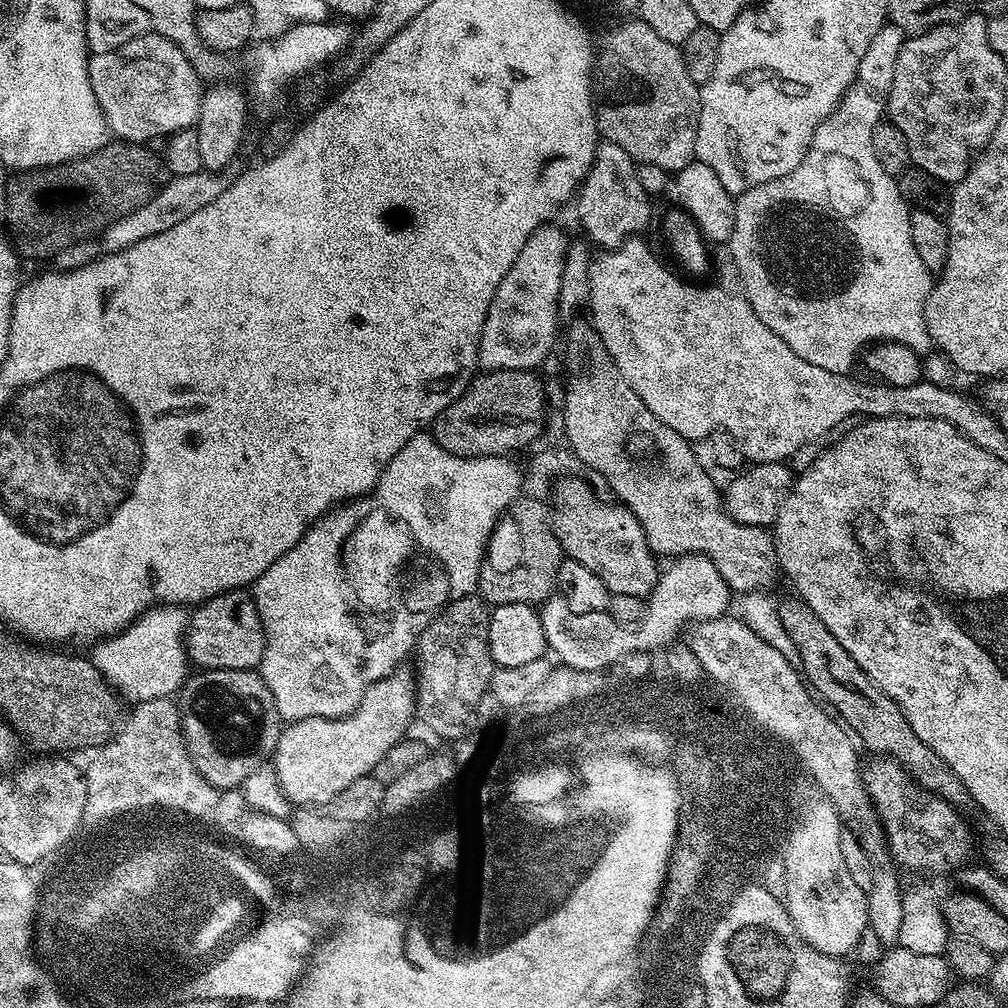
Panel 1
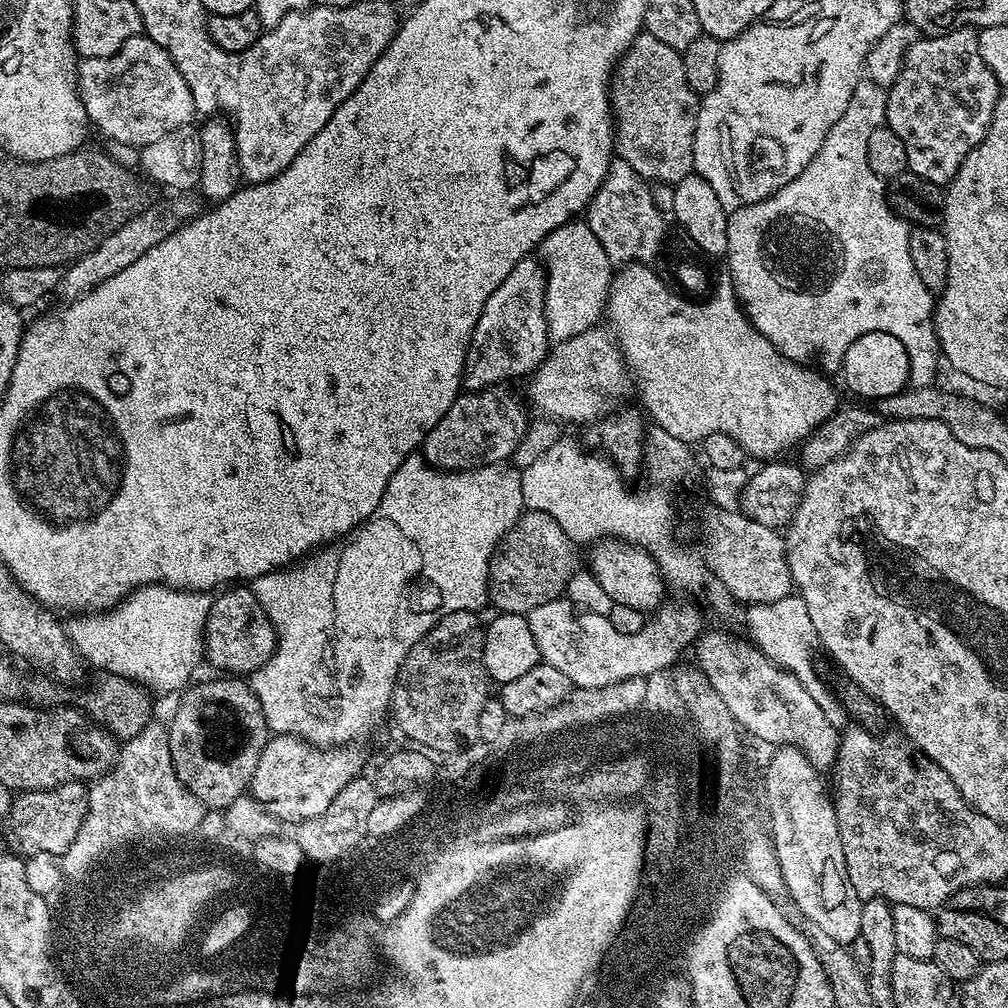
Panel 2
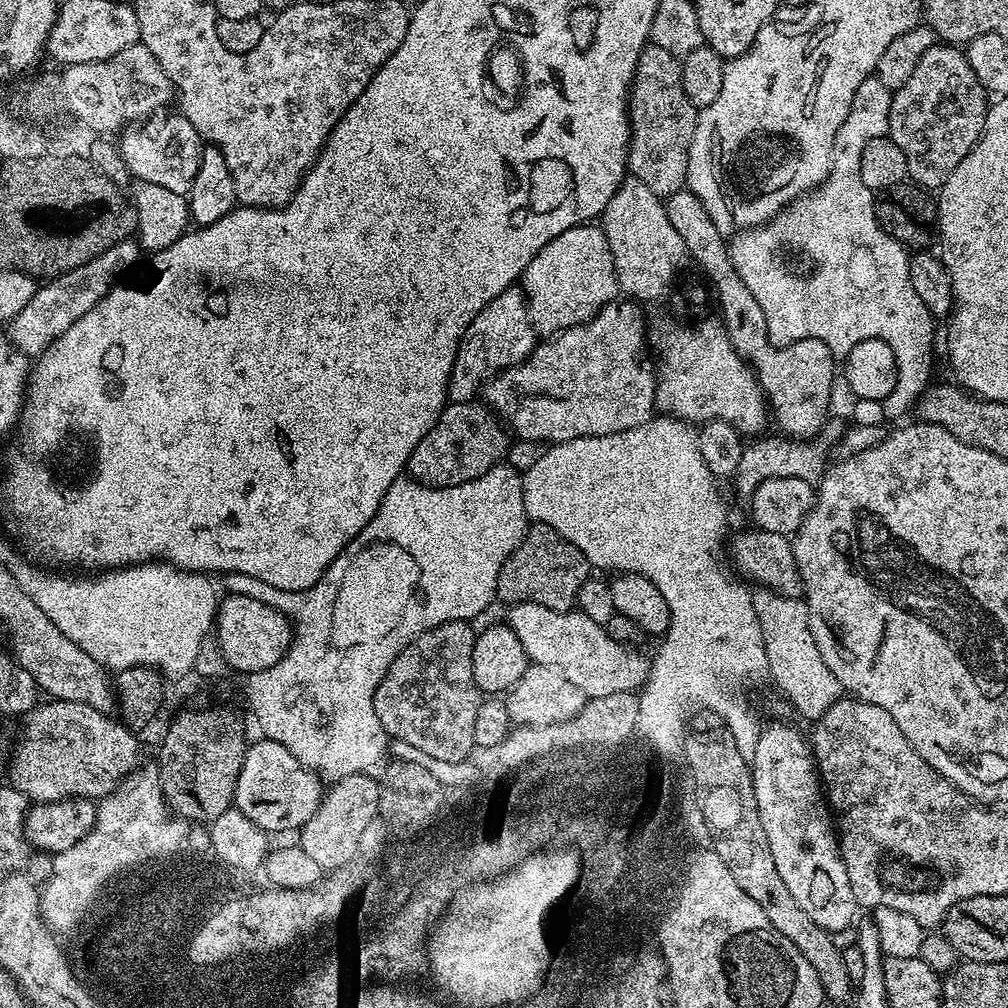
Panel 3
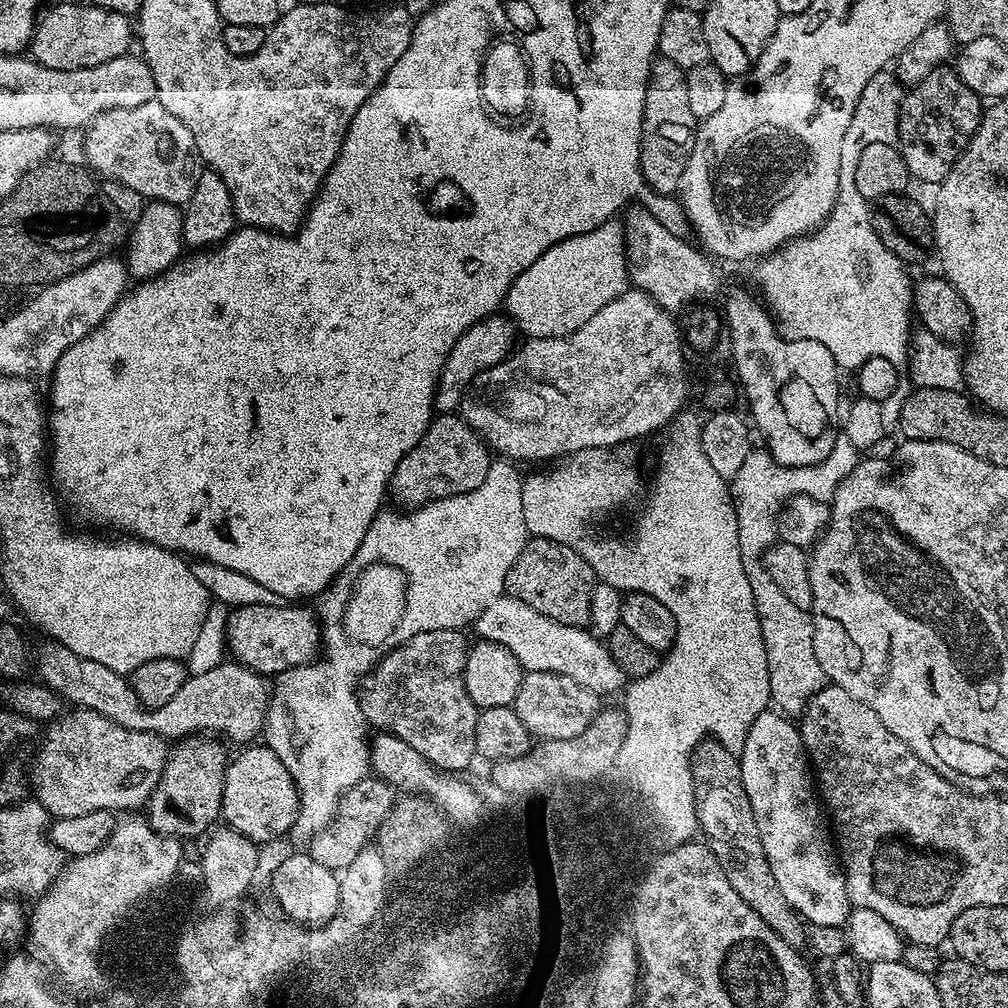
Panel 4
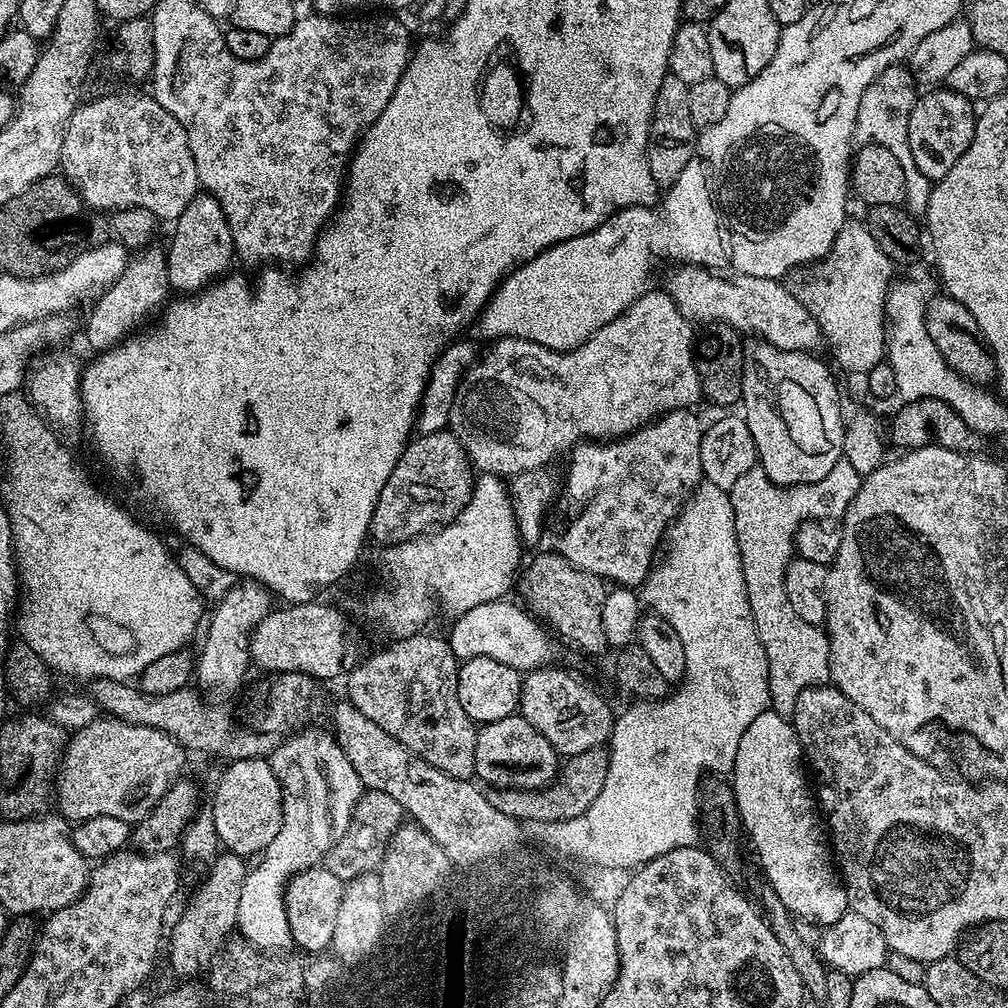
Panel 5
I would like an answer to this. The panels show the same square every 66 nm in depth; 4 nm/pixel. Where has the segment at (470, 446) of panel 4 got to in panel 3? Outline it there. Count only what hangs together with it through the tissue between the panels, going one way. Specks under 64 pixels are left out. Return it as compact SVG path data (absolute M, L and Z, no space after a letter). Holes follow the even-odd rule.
M469 402L467 404L449 403L438 422L414 446L414 454L410 454L406 468L411 479L420 481L421 484L428 484L432 488L449 488L470 482L474 478L482 478L495 464L503 461L508 452L508 438L504 434L497 434L496 428L500 426L497 417L483 403Z

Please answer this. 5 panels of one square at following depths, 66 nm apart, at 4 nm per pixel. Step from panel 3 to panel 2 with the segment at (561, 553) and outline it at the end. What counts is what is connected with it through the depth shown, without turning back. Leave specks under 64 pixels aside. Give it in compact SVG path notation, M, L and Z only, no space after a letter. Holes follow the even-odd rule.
M525 511L503 541L502 552L508 555L504 564L493 563L490 569L488 598L491 607L496 607L497 613L526 614L534 610L534 606L561 599L568 587L568 579L578 570L575 551L572 541L554 518L541 512Z

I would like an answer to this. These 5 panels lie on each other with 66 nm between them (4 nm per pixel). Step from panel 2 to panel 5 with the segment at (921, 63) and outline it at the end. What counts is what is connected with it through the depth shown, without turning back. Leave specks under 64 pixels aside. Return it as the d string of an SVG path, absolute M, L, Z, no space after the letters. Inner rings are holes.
M936 88L917 99L910 114L907 134L909 135L911 157L914 158L914 170L921 173L928 182L940 180L951 166L966 152L974 138L977 111L973 103L964 95L949 88Z

